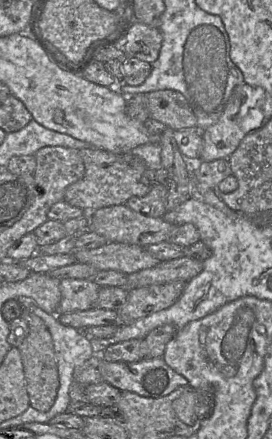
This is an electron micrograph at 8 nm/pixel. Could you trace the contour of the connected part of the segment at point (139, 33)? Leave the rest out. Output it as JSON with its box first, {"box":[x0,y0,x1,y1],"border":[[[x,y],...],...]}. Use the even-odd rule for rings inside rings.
{"box":[120,20,162,64],"border":[[[133,20],[120,44],[128,58],[137,58],[151,64],[159,56],[162,33],[159,28]]]}

